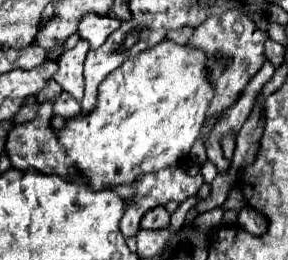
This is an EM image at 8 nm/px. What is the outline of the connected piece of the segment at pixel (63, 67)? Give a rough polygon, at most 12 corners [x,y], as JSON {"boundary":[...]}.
{"boundary":[[89,42],[57,60],[53,80],[75,100],[83,98],[83,62]]}

